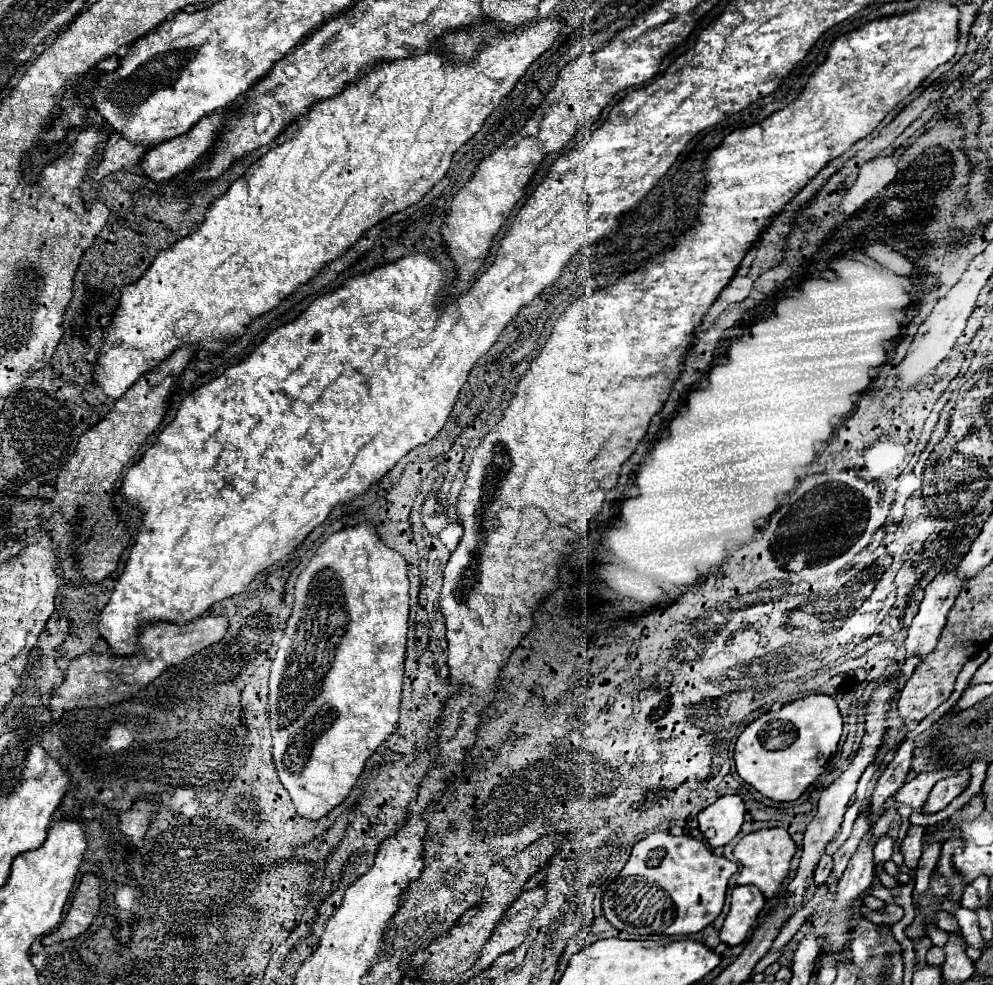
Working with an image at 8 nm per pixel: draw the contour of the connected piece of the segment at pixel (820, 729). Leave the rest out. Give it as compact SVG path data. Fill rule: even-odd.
M811 694L805 698L799 698L791 704L785 704L779 712L767 712L759 720L751 722L743 734L737 738L735 744L735 766L737 774L757 788L763 796L775 800L775 802L791 802L797 800L815 780L825 772L825 766L829 758L837 752L837 744L841 738L843 720L839 714L839 708L831 696L825 694Z

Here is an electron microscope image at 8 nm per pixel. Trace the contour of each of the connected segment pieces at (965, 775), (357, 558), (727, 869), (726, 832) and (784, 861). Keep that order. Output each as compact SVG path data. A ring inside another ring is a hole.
M965 768L957 776L951 776L947 780L939 780L931 788L931 792L929 792L929 796L921 808L923 814L931 816L931 814L943 810L947 804L951 804L963 792L963 788L969 784L969 778L971 778L971 772L969 772L969 768Z
M359 524L337 534L331 534L313 554L305 570L299 574L295 584L295 606L287 620L285 634L279 642L277 656L271 664L269 674L269 728L273 736L273 760L277 766L279 780L287 788L297 814L307 820L319 820L337 804L341 804L351 788L355 786L367 758L377 750L377 746L387 740L395 730L399 718L399 700L401 700L401 682L403 682L403 662L405 662L405 642L407 642L407 620L409 620L409 578L407 562L401 554L391 552L375 534L371 524Z
M655 832L633 846L627 864L605 888L603 914L627 934L695 934L721 914L727 882L735 872L735 862L715 856L703 842Z
M721 796L697 814L699 830L711 848L729 844L741 830L745 804L739 796Z
M783 828L757 830L757 832L743 836L733 850L735 860L743 866L741 874L737 876L737 884L753 884L765 894L767 900L775 898L775 894L779 892L783 880L787 878L787 874L791 870L791 858L795 856L795 850L797 848L791 840L791 836Z

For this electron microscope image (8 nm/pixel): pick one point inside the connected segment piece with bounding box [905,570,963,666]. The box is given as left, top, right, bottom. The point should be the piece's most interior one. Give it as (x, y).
(925, 629)

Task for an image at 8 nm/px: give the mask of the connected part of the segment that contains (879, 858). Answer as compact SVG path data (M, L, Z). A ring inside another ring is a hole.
M883 836L877 844L875 844L875 850L873 850L873 862L875 866L877 864L883 864L891 858L893 854L893 846L895 846L895 840L891 836Z

